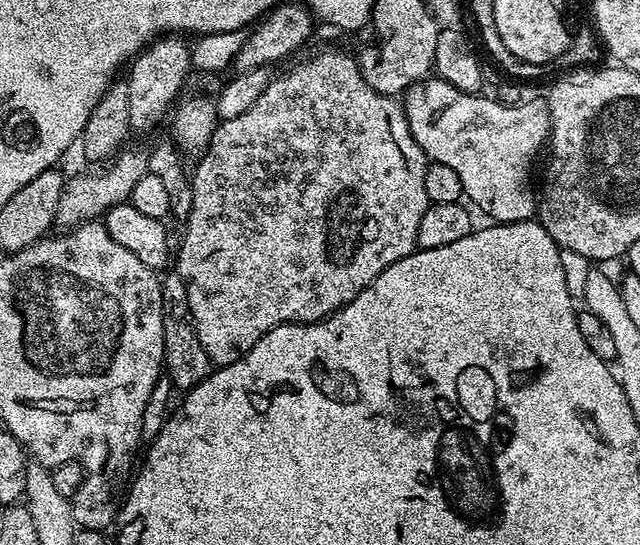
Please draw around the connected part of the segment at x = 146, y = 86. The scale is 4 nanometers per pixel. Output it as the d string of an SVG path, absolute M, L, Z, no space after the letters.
M161 36L135 57L131 67L130 79L126 81L127 100L130 101L128 122L133 130L142 131L156 124L169 108L169 111L173 108L172 103L192 69L191 48L181 36Z

